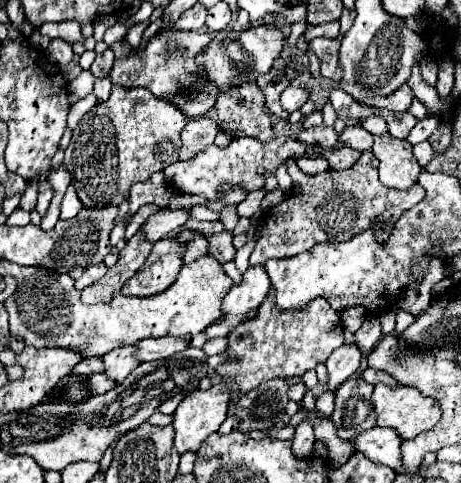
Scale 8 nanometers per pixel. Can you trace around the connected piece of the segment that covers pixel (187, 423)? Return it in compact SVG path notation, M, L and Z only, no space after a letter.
M215 384L211 386L209 390L201 392L201 390L195 390L193 394L189 394L181 404L179 408L175 410L173 414L173 430L175 430L175 438L173 438L173 444L177 448L179 454L185 454L185 452L197 452L197 448L201 446L201 442L211 436L213 432L219 430L221 422L227 418L227 406L229 406L229 388L225 384Z

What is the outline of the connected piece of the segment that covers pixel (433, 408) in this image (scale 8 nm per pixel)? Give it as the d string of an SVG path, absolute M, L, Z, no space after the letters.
M377 384L375 390L373 390L371 402L373 402L373 410L377 414L377 426L387 426L387 428L397 430L401 440L413 440L417 434L421 434L425 430L431 430L437 424L439 416L441 416L439 404L433 398L423 396L413 386L389 388L385 384Z

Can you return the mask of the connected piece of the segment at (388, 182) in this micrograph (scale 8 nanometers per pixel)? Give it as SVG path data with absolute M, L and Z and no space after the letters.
M377 136L373 144L373 154L379 160L379 180L387 188L405 190L417 182L421 168L413 158L411 144L407 140Z

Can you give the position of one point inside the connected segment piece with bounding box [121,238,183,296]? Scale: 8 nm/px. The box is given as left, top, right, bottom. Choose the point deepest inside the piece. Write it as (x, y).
(160, 269)

